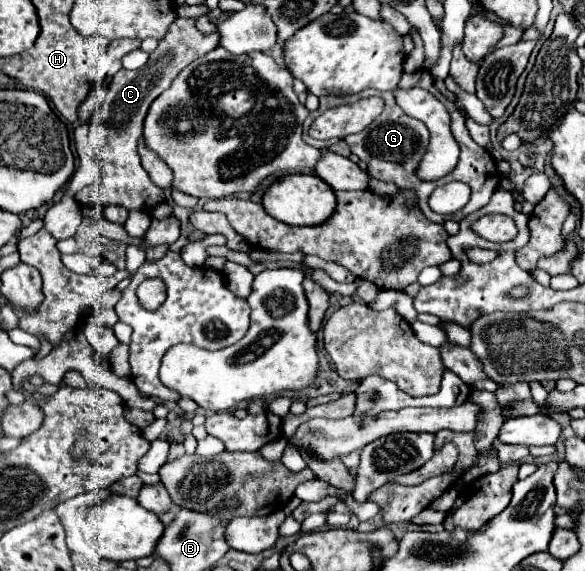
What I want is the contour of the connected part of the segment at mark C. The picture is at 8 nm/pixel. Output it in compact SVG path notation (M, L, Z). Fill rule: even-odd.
M177 18L171 24L165 38L155 48L155 52L151 52L145 66L141 66L135 72L121 68L113 76L113 80L109 84L109 92L107 92L101 108L95 112L91 128L89 128L89 130L111 130L113 132L111 138L105 138L103 144L99 144L99 148L97 148L97 160L103 170L103 176L101 176L99 184L85 186L83 190L79 190L75 194L75 200L81 206L95 206L95 204L111 206L111 204L115 204L115 206L123 206L127 210L137 210L137 198L139 198L141 206L145 210L151 210L157 204L165 202L165 192L151 182L149 174L141 166L137 142L141 138L145 114L147 114L151 102L157 98L157 94L167 90L171 86L173 78L177 78L177 74L185 66L189 66L193 60L205 56L207 52L211 52L213 48L219 46L221 38L215 32L211 32L211 34L199 32L195 22L197 22L197 18Z

